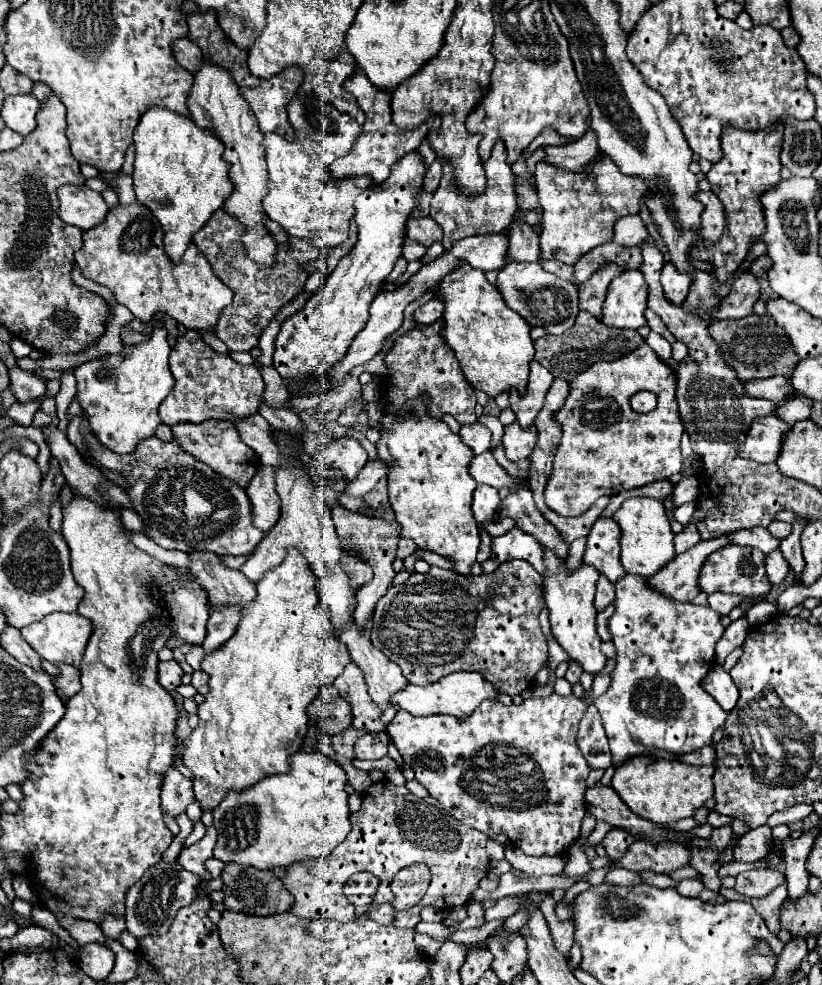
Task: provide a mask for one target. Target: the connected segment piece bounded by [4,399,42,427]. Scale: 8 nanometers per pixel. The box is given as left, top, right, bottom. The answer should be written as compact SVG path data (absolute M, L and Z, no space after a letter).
M42 399L35 400L28 403L15 402L9 407L4 415L19 421L19 425L28 427L32 424L34 414L40 408Z

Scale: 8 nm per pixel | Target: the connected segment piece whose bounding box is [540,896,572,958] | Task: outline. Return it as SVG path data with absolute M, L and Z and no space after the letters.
M546 896L540 902L540 912L544 914L544 918L548 922L548 928L550 928L550 934L554 938L556 950L564 958L568 958L570 956L570 948L572 948L572 922L558 922L558 918L554 914L554 908L548 904Z

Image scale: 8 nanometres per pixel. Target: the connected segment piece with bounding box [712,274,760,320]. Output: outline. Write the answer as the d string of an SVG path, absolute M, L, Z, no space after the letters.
M742 274L734 284L726 298L722 298L720 308L716 308L714 318L716 320L728 320L728 318L742 318L752 312L754 302L760 298L760 286L756 276Z

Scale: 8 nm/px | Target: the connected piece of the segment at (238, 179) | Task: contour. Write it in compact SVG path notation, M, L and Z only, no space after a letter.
M202 60L200 68L194 72L194 84L188 94L188 110L192 120L200 128L208 128L216 132L216 136L224 142L224 160L230 162L230 180L234 182L234 192L224 202L224 210L236 216L248 230L244 234L244 246L248 250L248 256L256 260L262 266L272 266L276 242L266 236L266 228L262 224L264 210L262 210L262 198L266 196L266 164L264 164L264 146L262 146L262 132L258 128L258 120L246 102L246 98L240 94L240 88L236 86L234 78L228 76L228 72L212 62Z

